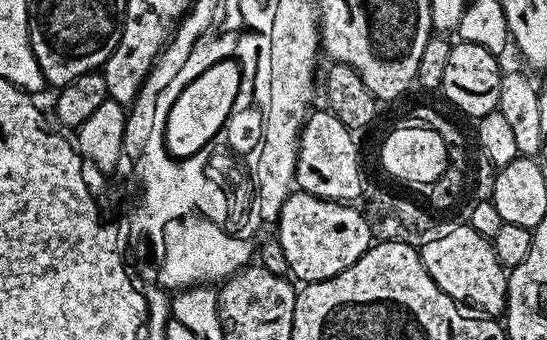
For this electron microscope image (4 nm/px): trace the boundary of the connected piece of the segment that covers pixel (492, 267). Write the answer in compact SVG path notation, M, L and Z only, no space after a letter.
M455 224L452 232L448 232L445 236L436 236L436 240L428 240L428 244L421 246L420 253L424 268L428 268L428 276L432 276L432 280L436 280L439 288L455 302L459 304L471 302L478 309L475 311L486 316L498 316L505 311L508 271L500 264L500 260L496 260L494 243L491 239L482 238L480 232L476 232L468 224L462 226Z

